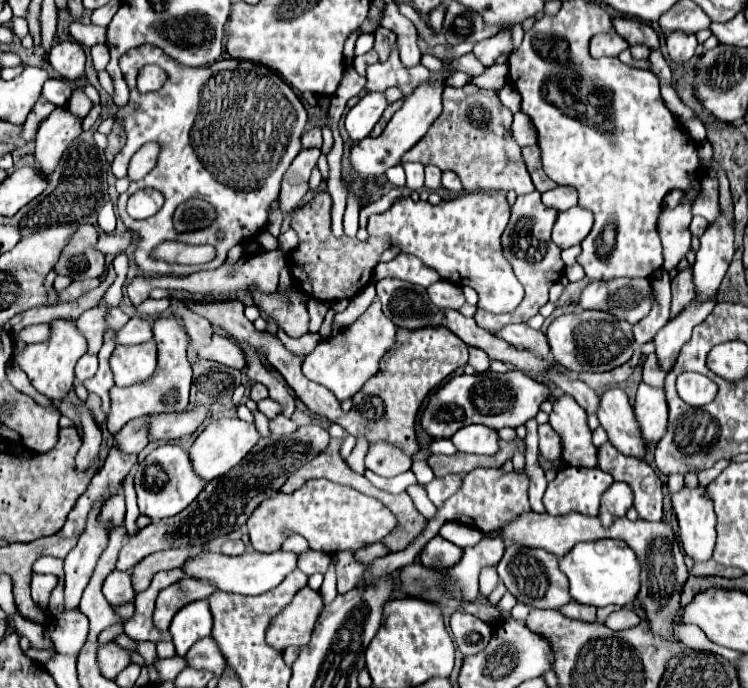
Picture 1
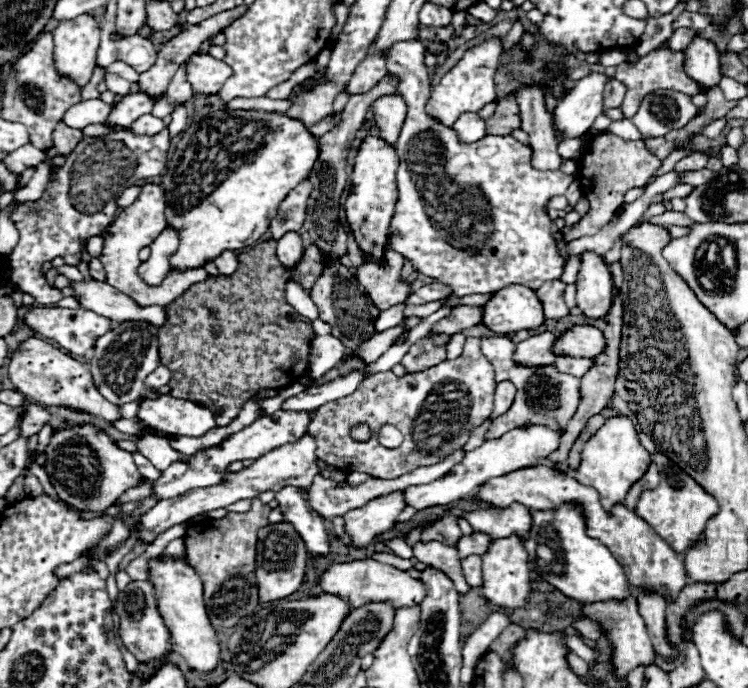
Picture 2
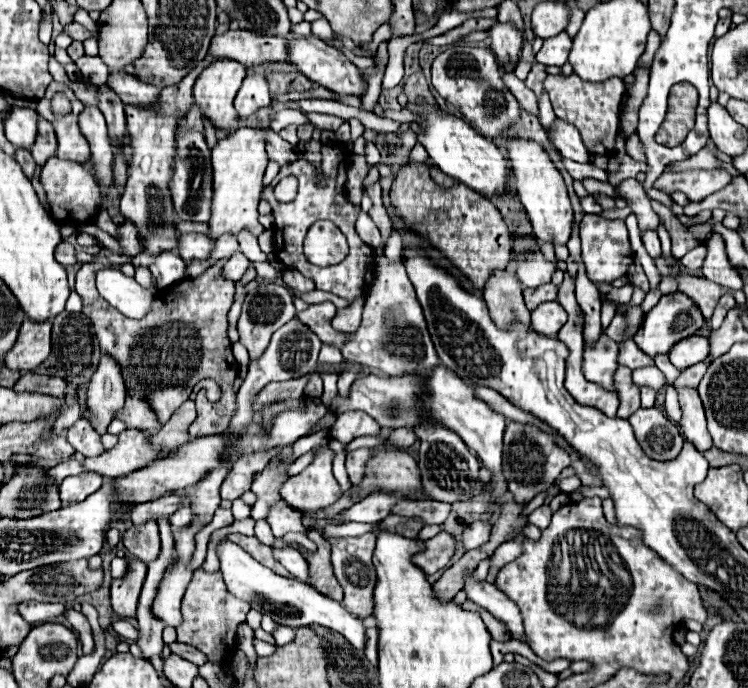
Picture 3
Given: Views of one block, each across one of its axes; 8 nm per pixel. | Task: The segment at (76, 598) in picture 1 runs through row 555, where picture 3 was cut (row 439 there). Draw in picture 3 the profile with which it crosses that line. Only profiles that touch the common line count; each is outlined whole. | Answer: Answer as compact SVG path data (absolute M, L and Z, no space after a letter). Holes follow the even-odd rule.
M78 420L74 422L68 432L68 442L76 448L76 452L84 454L84 456L100 456L104 452L100 434L96 434L96 430L90 426L88 420Z

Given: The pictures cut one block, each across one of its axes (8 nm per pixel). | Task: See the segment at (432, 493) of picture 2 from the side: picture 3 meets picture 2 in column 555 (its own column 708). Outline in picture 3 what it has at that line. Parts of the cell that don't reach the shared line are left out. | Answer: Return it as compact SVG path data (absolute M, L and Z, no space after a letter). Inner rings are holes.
M678 390L680 394L680 408L682 408L682 420L680 430L682 436L698 450L706 452L712 448L712 436L706 430L706 418L702 402L696 394L696 390Z

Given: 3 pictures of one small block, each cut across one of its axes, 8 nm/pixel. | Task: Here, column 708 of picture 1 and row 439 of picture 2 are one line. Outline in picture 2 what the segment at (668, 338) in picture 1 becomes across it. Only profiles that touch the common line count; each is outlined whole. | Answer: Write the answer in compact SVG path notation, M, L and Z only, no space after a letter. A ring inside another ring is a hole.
M304 436L292 444L284 444L276 450L260 456L250 468L244 468L240 472L226 472L224 480L216 486L210 486L204 490L188 490L188 494L180 494L180 498L158 502L154 508L150 508L142 516L140 538L154 540L166 528L170 528L174 524L182 524L182 522L194 518L196 514L210 512L216 508L226 508L226 506L230 506L238 500L244 500L244 498L256 498L260 492L266 492L266 490L278 492L284 486L308 488L316 474L320 474L320 470L316 470L316 444L314 444L312 436Z

